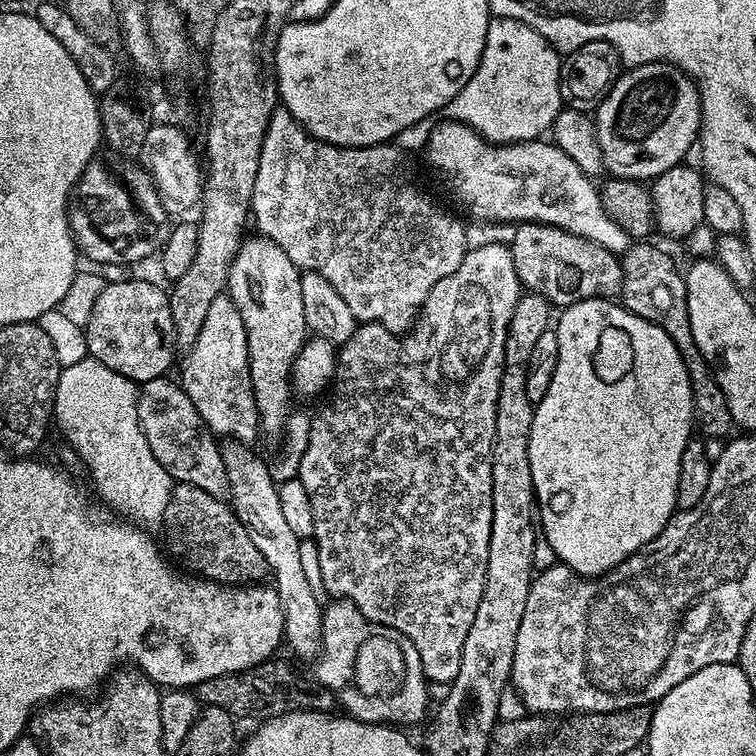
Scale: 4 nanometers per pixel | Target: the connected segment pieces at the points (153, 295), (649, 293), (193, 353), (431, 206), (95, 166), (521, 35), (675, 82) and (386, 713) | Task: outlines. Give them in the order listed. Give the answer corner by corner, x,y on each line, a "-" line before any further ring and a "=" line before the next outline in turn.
116,280
105,283
98,302
94,302
94,311
90,313
90,322
83,325
88,356
102,366
117,371
137,385
150,382
151,379
167,377
168,367
172,364
174,353
174,333
168,292
148,280
=
652,242
633,243
628,251
623,253
620,265
622,266
622,286
620,287
619,299
622,301
624,307
629,308
634,314
638,314
642,318
646,318
650,322
662,326
662,330
666,330
666,334
670,334
674,346
678,346
678,350
682,354
684,365
692,379
692,415
699,435
704,438
727,437
729,435
727,432
730,430
733,431
734,425
730,418
730,410
726,406
726,398
718,386
712,367
705,362
704,356
700,353
700,347
694,342
694,334
690,330
690,318
686,310
686,282
684,281
684,272
681,269
676,269
675,262
662,249
655,248
=
228,295
210,302
206,322
202,322
202,330
185,356
188,357
180,368
178,383
194,404
204,427
217,437
232,436
228,438
251,445
261,426
250,382
246,326
242,326
242,314
238,314
238,306
=
280,106
270,118
270,126
264,135
262,152
258,158
258,174
254,178
254,190
252,191
250,205
250,216
254,224
256,220
255,231
271,240
272,243
282,246
286,258
290,258
290,262
296,268
304,272
322,274
322,278
326,278
326,282
330,282
330,286
334,286
334,290
338,290
338,294
342,294
346,306
350,306
350,314
354,314
357,322
360,324
381,324
386,326
386,330
397,334
403,334
411,329
417,320
420,308
430,294
430,290
434,290
434,286
438,286
438,282
442,282
442,278
454,274
454,270
458,270
458,266
462,266
462,258
468,248
466,234
464,233
465,221
462,222
458,217
443,212
408,177
408,172
404,169
404,159
406,159
405,153
391,143
375,144
369,148
340,148
336,144
327,144
321,140
316,140
285,108
=
97,154
93,156
92,161
86,166
86,170
80,175
80,181
72,187
72,195
68,198
68,229
72,232
72,238
81,257
93,260
96,264
136,264
139,260
144,260
147,256
155,257
163,248
164,243
168,241
170,231
170,217
166,209
162,206
162,198
158,198
158,190
150,178
150,174
145,168
140,167
139,163
125,158
119,154
=
497,16
489,19
486,46
478,70
466,86
448,103
447,115
453,121
469,124
493,144
518,144
521,140
541,139
558,118
561,53
538,30
526,22
=
672,64
632,66
617,76
604,101
594,109
594,119
605,169
613,177
651,182
675,164
681,163
691,148
693,151
700,135
700,91
685,72
=
337,599
323,614
322,646
314,661
317,685
331,692
337,705
363,724
418,723
428,712
430,684
414,642
390,626
370,622
347,600

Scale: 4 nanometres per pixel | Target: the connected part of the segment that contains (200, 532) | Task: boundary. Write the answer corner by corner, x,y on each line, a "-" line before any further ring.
182,483
173,487
164,515
163,532
164,540
168,543
167,551
172,551
177,556
175,559
189,573
205,580
229,586
244,586
249,582
263,581
263,576
269,575
266,558
258,554
258,546
250,542
250,534
235,512
223,499
211,496
202,489

